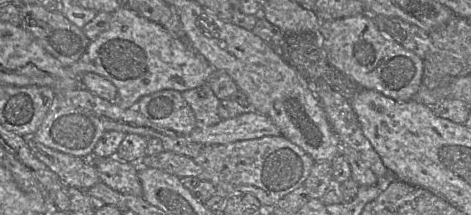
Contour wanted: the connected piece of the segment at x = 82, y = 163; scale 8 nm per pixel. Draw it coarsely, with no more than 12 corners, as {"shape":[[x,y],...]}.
{"shape":[[24,135],[33,154],[68,186],[86,191],[99,175],[88,158]]}

